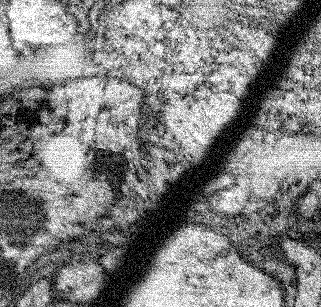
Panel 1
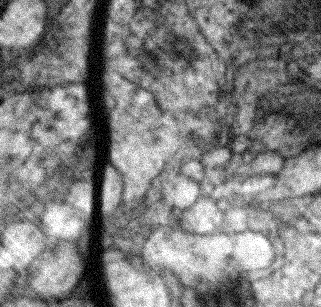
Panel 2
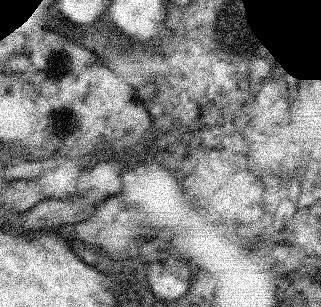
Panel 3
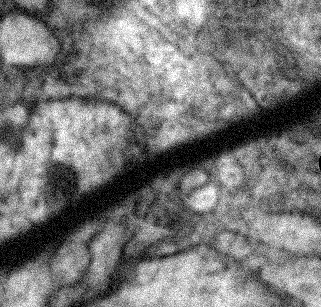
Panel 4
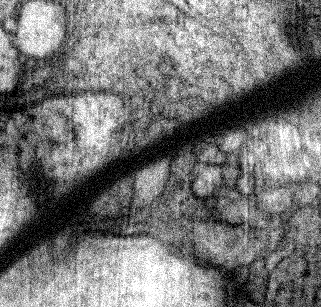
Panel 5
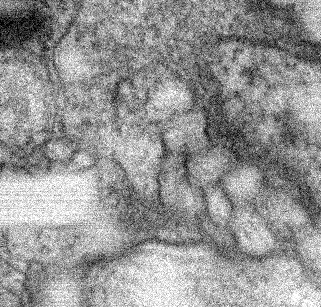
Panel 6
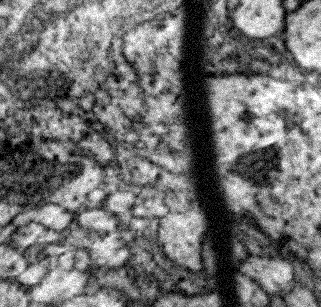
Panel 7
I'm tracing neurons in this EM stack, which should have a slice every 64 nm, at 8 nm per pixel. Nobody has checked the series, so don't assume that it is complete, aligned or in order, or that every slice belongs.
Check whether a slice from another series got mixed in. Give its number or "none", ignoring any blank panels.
none

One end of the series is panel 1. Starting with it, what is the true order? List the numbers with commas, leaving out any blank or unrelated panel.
1, 4, 3, 7, 5, 6, 2

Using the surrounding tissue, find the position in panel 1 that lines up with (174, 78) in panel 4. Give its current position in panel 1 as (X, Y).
(188, 51)

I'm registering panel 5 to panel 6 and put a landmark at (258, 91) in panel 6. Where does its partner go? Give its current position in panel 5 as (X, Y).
(67, 148)

